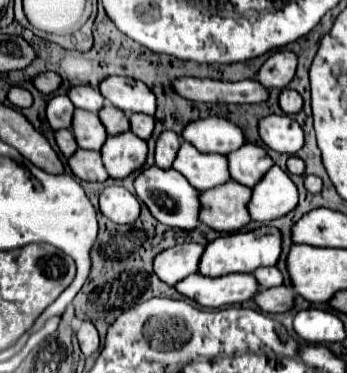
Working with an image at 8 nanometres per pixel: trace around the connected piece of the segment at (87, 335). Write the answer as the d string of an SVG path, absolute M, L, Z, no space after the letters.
M83 321L79 331L77 331L77 339L81 345L81 351L85 357L93 355L99 349L99 333L95 329L95 325L91 325L91 321Z

